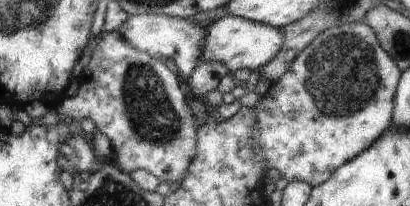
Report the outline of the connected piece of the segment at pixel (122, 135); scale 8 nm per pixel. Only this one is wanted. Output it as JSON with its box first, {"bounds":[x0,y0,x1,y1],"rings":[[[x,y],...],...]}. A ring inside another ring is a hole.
{"bounds":[22,30,198,182],"rings":[[[117,30],[100,36],[92,50],[88,65],[82,70],[78,82],[78,94],[74,98],[65,97],[58,104],[44,106],[42,102],[32,102],[22,107],[32,118],[42,118],[47,112],[57,112],[67,120],[90,119],[96,130],[106,134],[112,142],[114,165],[126,174],[135,170],[148,170],[163,182],[180,182],[198,152],[198,125],[196,116],[191,112],[185,87],[170,63],[157,60],[151,54],[138,50]]]}

